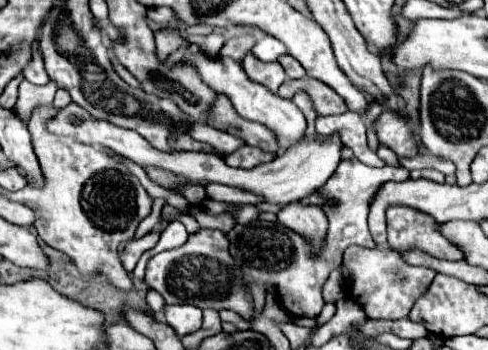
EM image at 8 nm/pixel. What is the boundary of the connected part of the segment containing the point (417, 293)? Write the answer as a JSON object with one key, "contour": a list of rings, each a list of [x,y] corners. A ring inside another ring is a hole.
{"contour":[[[349,247],[343,253],[341,269],[347,271],[349,279],[349,295],[359,303],[369,319],[403,319],[409,315],[413,303],[421,299],[433,277],[437,275],[425,267],[409,265],[397,251],[393,249],[363,249],[363,247]]]}

